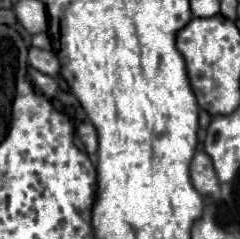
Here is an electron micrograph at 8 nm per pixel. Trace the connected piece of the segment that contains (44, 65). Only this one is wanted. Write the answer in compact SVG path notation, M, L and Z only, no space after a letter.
M31 46L27 58L29 58L29 64L31 64L33 68L37 68L39 72L43 72L43 74L57 76L59 70L61 70L59 60L57 60L57 56L55 56L51 50L41 50L41 48L33 48L33 46Z

